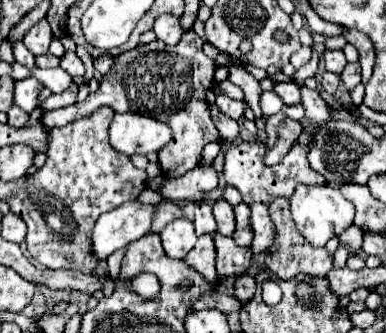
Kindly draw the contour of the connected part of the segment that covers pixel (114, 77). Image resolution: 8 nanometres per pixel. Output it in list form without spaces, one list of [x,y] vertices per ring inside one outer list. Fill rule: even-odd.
[[[186,31],[182,41],[174,47],[156,39],[118,55],[114,59],[114,67],[102,77],[98,91],[72,107],[44,113],[42,125],[46,129],[54,129],[80,117],[88,117],[104,105],[112,107],[116,113],[140,113],[160,119],[174,131],[170,143],[158,153],[162,175],[174,179],[182,177],[200,165],[202,147],[210,141],[218,141],[218,131],[210,119],[210,105],[206,101],[206,91],[214,83],[216,63],[202,53],[202,43],[204,41],[194,31]]]

